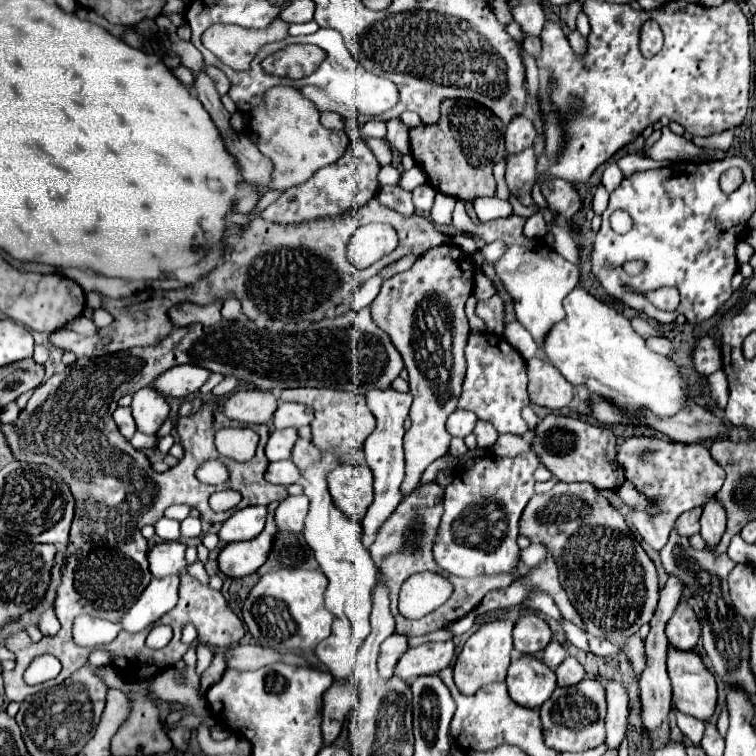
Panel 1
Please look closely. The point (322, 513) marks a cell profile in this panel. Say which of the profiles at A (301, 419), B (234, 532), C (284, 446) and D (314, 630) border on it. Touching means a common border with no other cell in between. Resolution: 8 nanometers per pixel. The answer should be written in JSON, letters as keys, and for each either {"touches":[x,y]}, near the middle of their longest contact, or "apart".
{"A":"apart","B":"apart","C":"apart","D":{"touches":[327,608]}}

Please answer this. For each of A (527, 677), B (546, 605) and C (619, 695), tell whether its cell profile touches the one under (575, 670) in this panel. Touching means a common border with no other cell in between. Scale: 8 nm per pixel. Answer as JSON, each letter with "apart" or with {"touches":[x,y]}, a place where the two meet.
{"A":{"touches":[555,678]},"B":"apart","C":"apart"}

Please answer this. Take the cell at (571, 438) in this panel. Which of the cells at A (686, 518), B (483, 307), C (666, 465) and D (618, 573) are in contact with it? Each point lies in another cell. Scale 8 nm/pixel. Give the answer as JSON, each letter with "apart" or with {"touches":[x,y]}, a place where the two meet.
{"A":"apart","B":"apart","C":{"touches":[617,463]},"D":{"touches":[581,482]}}

